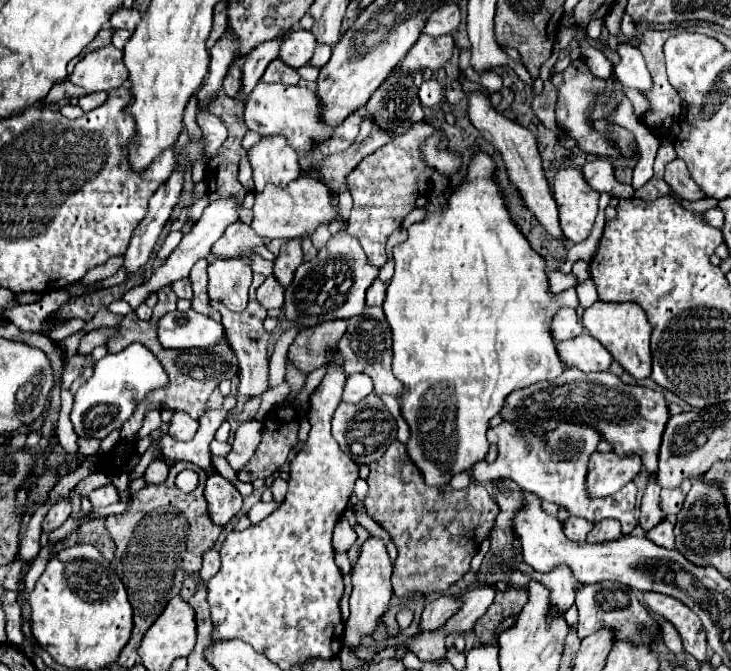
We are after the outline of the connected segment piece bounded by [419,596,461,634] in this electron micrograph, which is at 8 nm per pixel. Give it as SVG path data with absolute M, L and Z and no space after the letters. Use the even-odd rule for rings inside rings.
M439 596L433 602L429 602L421 614L421 622L419 622L419 634L423 632L431 632L437 630L439 626L445 624L445 620L449 616L453 616L453 612L457 612L459 600L451 598L451 596Z

